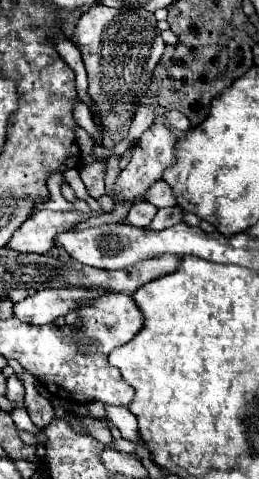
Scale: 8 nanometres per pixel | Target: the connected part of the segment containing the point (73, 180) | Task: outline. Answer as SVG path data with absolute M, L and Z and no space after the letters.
M69 169L63 172L63 176L65 182L67 182L72 187L78 198L85 200L92 210L101 211L101 206L99 205L99 203L88 194L77 169Z

